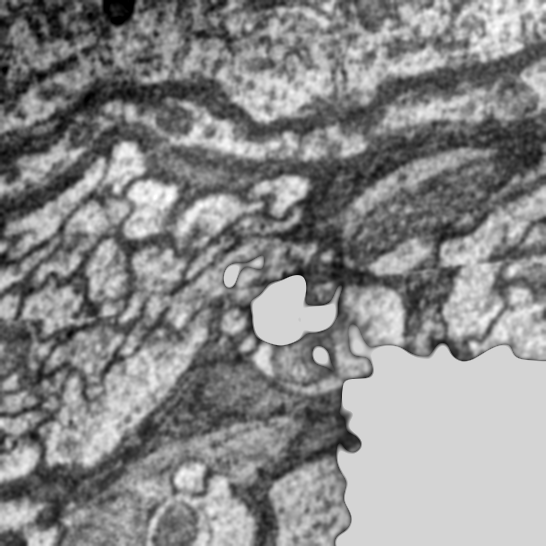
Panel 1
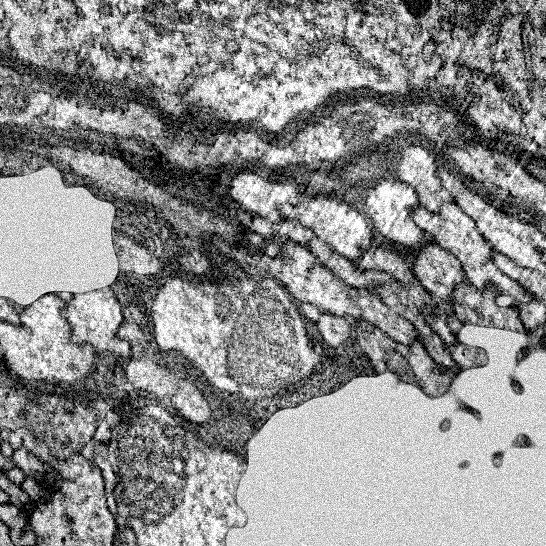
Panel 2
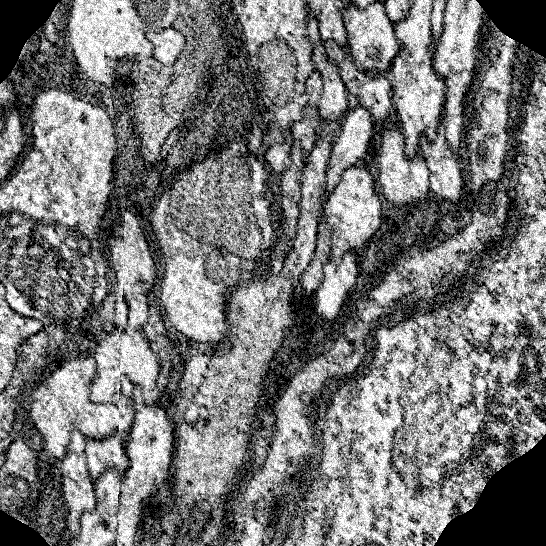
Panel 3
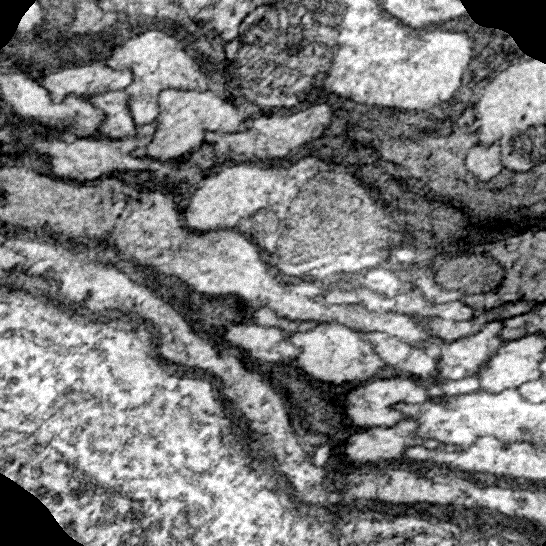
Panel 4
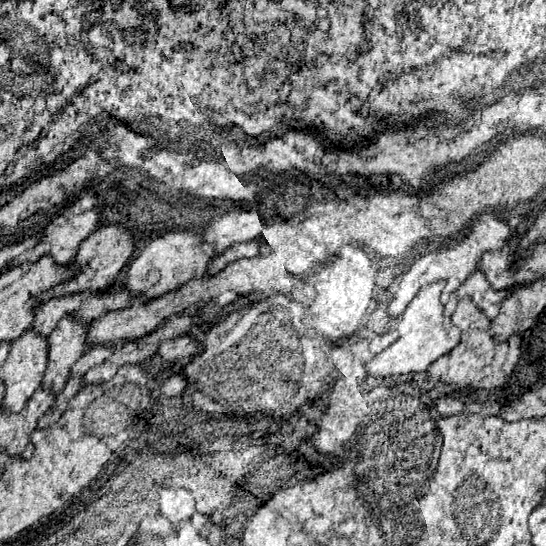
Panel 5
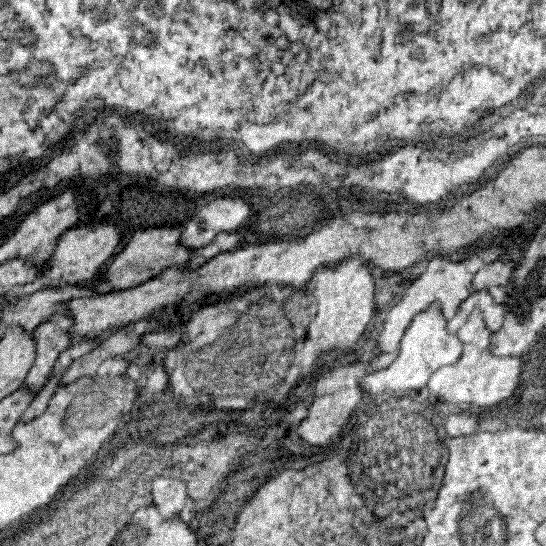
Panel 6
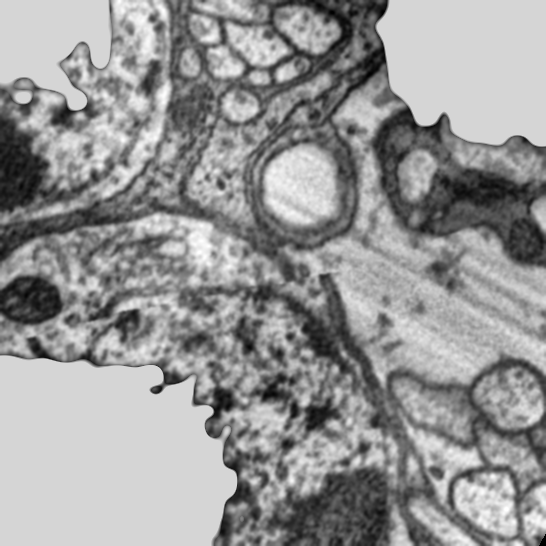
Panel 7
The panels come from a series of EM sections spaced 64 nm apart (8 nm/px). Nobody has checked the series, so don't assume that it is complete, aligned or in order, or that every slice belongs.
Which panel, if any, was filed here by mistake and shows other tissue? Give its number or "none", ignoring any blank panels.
7

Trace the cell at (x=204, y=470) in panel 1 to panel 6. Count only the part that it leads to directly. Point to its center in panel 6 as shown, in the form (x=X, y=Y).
(x=170, y=494)

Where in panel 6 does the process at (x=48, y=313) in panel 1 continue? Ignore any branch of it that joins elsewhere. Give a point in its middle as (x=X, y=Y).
(x=5, y=374)

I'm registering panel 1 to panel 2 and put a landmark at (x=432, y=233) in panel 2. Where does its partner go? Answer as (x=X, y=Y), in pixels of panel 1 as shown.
(x=100, y=234)

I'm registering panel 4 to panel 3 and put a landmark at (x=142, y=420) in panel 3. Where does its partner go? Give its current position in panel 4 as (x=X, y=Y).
(x=107, y=148)

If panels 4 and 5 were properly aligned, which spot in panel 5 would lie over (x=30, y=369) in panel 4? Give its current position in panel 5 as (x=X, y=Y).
(x=403, y=37)

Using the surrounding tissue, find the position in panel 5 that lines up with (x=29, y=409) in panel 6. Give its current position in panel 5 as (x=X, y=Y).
(x=35, y=422)

